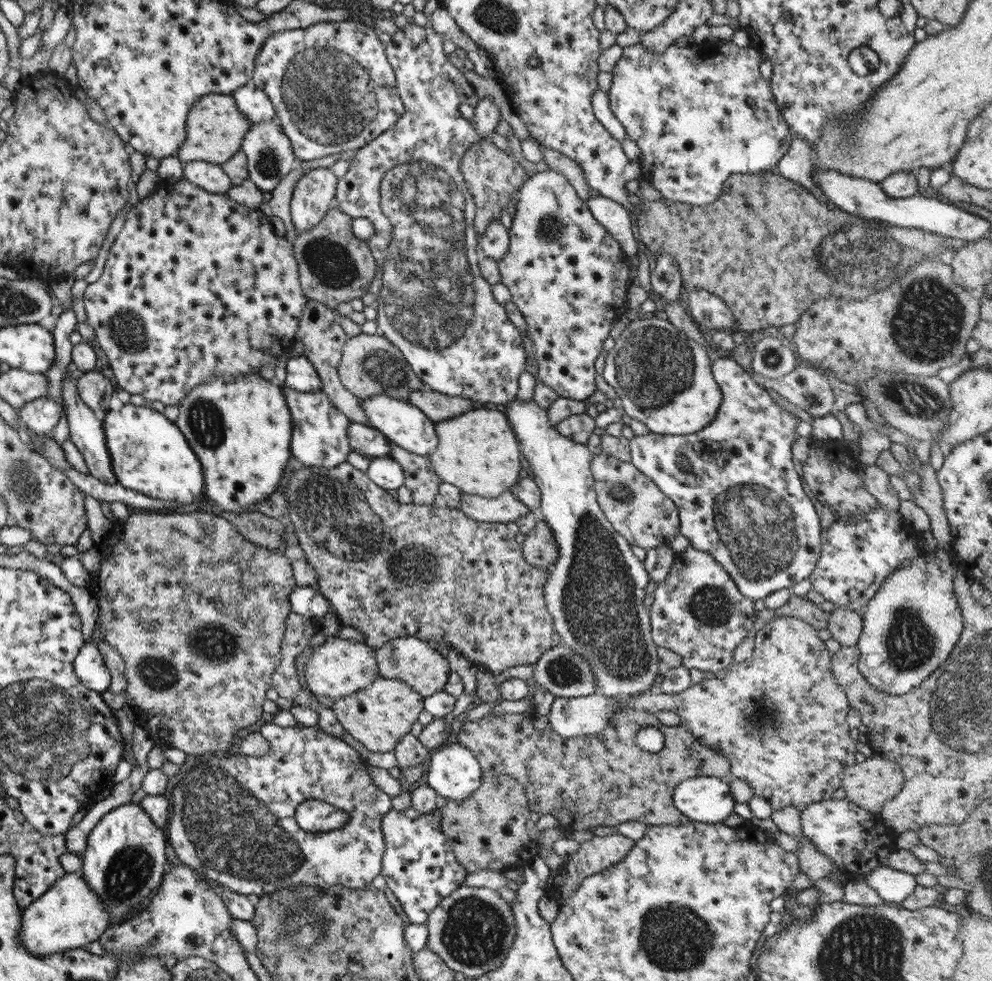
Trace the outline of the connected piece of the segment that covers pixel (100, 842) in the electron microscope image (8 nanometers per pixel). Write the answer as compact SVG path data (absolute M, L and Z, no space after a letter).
M125 803L113 810L107 811L93 825L87 835L86 848L79 859L82 862L81 877L86 888L97 896L101 907L112 923L119 923L131 919L139 912L140 905L143 905L159 888L165 874L169 861L168 847L164 836L163 828L155 826L153 820L141 810L138 803Z

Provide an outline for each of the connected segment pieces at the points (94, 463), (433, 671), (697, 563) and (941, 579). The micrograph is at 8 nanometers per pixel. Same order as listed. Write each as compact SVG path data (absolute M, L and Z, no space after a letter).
M70 363L67 365L67 369L64 372L62 382L62 407L65 407L65 419L67 419L67 428L69 429L69 440L77 447L80 452L87 474L93 476L93 478L99 480L101 483L113 485L117 483L115 474L112 470L112 463L110 460L109 451L107 451L107 445L105 445L105 438L103 433L103 426L101 422L95 419L95 414L79 401L77 395L76 381L71 378L73 373L73 365Z
M414 636L386 640L385 644L375 650L375 660L380 677L399 679L408 684L413 691L419 693L423 698L441 691L450 674L447 661L441 653L429 646L423 639Z
M685 548L674 553L677 560L677 568L671 568L667 578L673 578L669 582L675 582L674 592L663 592L661 584L656 583L653 602L648 608L649 627L651 627L651 640L655 646L667 648L675 652L680 658L683 668L697 668L705 672L717 672L729 666L733 660L735 647L747 636L757 612L753 611L753 601L739 592L733 579L727 571L714 558L706 552L693 548Z
M935 549L895 568L881 582L860 612L858 671L867 684L890 695L904 695L926 680L949 656L963 631L961 608L953 594L955 571L948 550Z

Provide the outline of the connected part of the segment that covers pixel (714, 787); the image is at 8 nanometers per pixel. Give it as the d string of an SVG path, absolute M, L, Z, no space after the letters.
M698 776L682 780L673 789L673 806L689 820L721 823L733 812L735 801L726 779Z

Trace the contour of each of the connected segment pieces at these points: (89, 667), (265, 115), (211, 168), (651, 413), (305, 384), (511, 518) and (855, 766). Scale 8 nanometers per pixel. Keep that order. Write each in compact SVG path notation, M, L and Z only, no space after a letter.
M91 642L84 643L73 659L72 668L81 684L98 693L107 690L110 675L99 649Z
M253 84L243 85L230 93L237 110L245 115L250 125L275 119L274 108L269 97Z
M200 160L182 163L182 178L212 194L226 194L232 186L220 166Z
M661 315L630 320L614 340L614 346L604 351L603 355L605 358L601 376L615 390L616 398L621 401L620 410L628 417L643 423L650 433L671 436L693 434L716 416L721 394L713 380L712 362L707 356L707 350L677 330Z
M302 353L289 355L286 359L283 382L287 388L303 393L313 393L321 388L321 379Z
M508 490L493 497L461 493L459 506L455 509L473 520L498 524L513 523L531 511Z
M876 755L843 767L840 778L844 797L871 813L878 812L885 801L891 800L904 781L897 763Z

